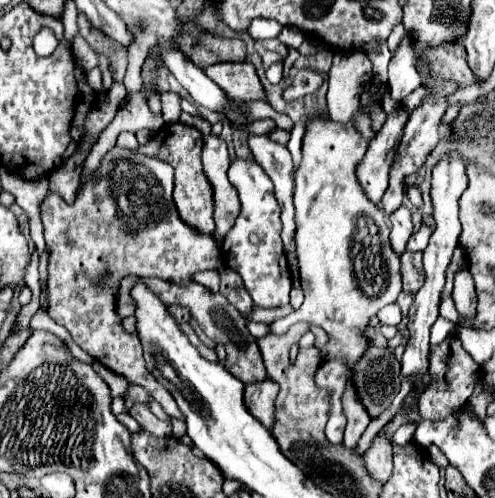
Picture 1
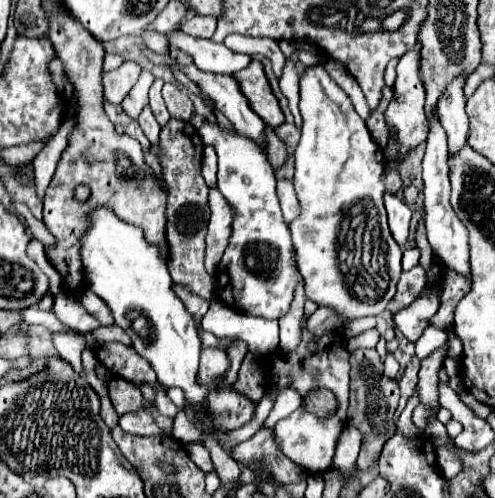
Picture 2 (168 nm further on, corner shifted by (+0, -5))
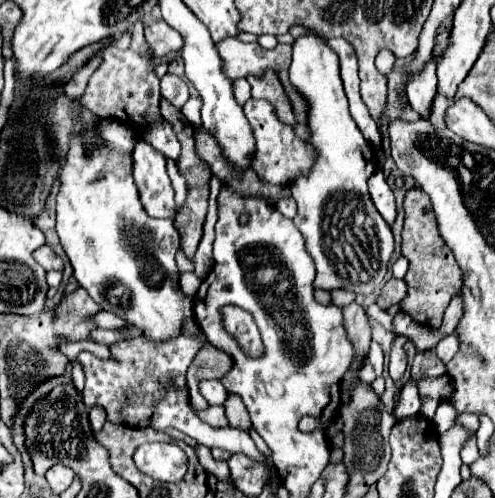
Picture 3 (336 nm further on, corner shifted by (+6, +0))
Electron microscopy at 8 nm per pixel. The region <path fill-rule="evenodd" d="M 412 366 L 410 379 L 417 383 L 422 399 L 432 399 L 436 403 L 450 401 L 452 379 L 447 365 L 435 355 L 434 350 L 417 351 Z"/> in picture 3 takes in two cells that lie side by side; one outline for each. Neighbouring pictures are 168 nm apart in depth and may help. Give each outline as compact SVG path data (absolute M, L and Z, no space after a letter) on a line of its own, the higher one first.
M434 350L417 351L412 366L410 379L415 383L426 378L440 378L448 375L447 365L435 355Z
M449 375L440 376L440 378L426 378L419 380L418 394L422 399L432 399L436 403L450 401L452 396L452 379Z

